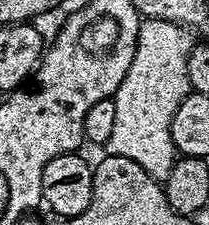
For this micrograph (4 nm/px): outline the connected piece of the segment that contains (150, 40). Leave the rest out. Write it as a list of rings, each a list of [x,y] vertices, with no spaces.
[[[157,18],[140,21],[137,48],[127,73],[131,86],[131,110],[120,109],[113,123],[113,136],[109,136],[105,144],[110,153],[141,164],[149,176],[160,180],[169,176],[177,157],[171,139],[173,112],[177,112],[177,104],[181,104],[181,100],[192,93],[187,75],[187,57],[191,55],[193,45],[193,38],[190,37],[192,35],[175,22]]]

